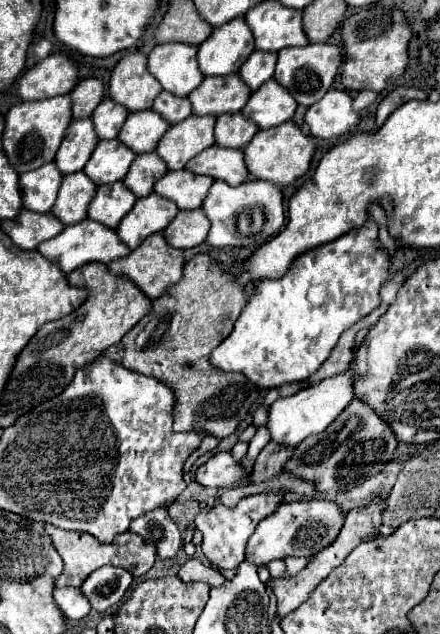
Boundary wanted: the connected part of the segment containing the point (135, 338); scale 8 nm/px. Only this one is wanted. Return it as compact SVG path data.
M197 254L185 264L183 280L153 300L151 312L101 356L109 356L129 370L173 386L177 394L173 410L175 432L205 430L211 436L225 438L237 430L259 400L259 388L245 380L245 376L217 372L209 364L213 348L231 334L245 304L245 286L235 276L223 272L219 262L209 254Z

